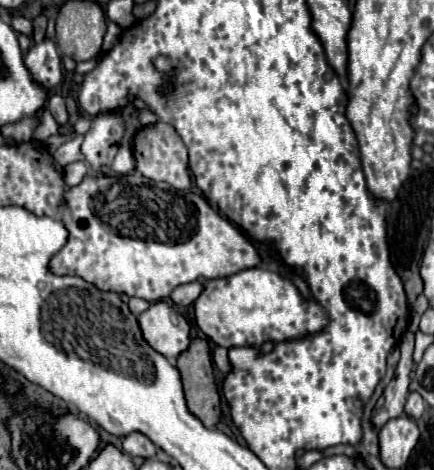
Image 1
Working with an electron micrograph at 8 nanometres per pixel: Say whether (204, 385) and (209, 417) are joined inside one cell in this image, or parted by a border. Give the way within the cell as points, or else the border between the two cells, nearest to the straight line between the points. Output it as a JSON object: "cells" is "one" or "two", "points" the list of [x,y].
{"cells":"one","points":[[209,401]]}

